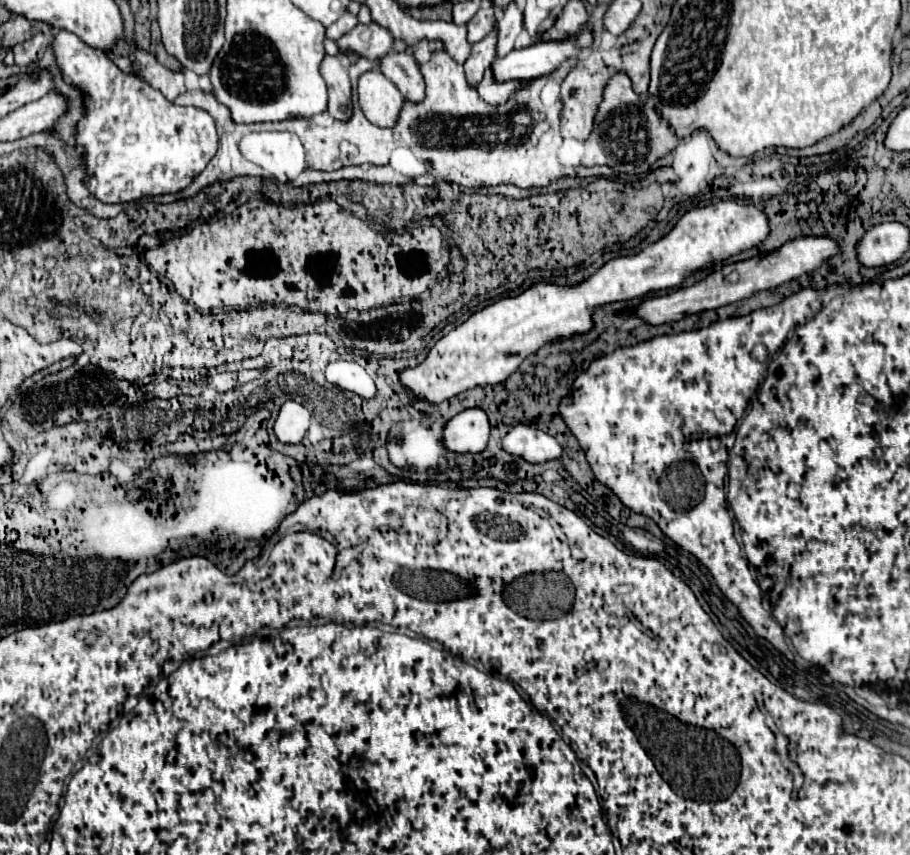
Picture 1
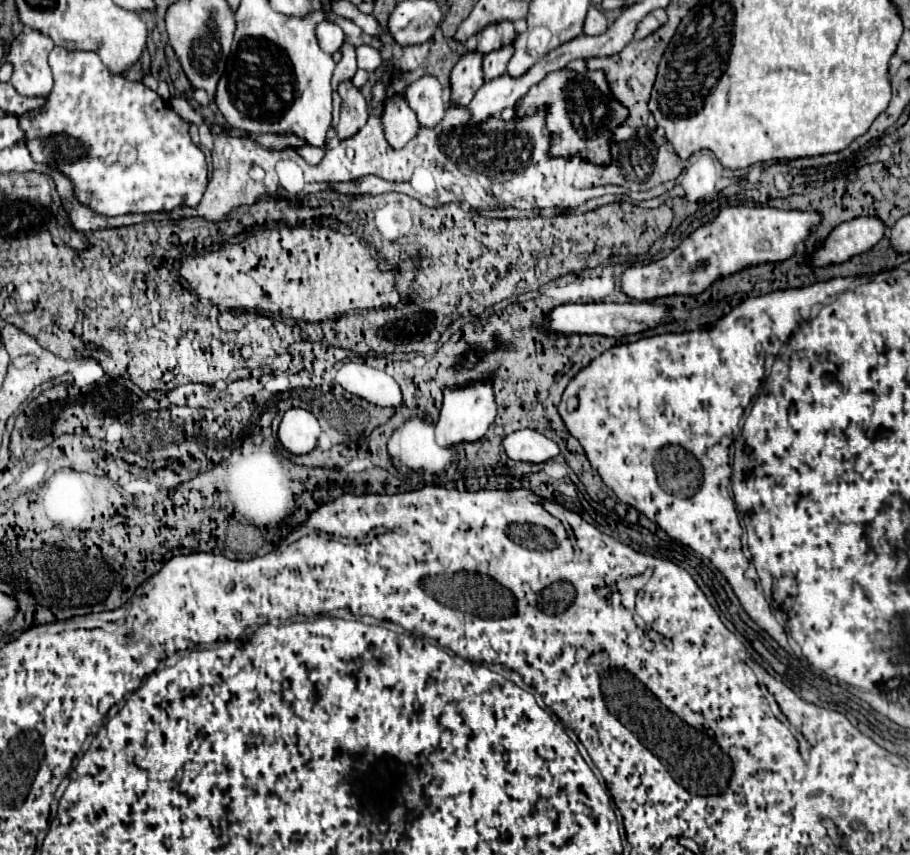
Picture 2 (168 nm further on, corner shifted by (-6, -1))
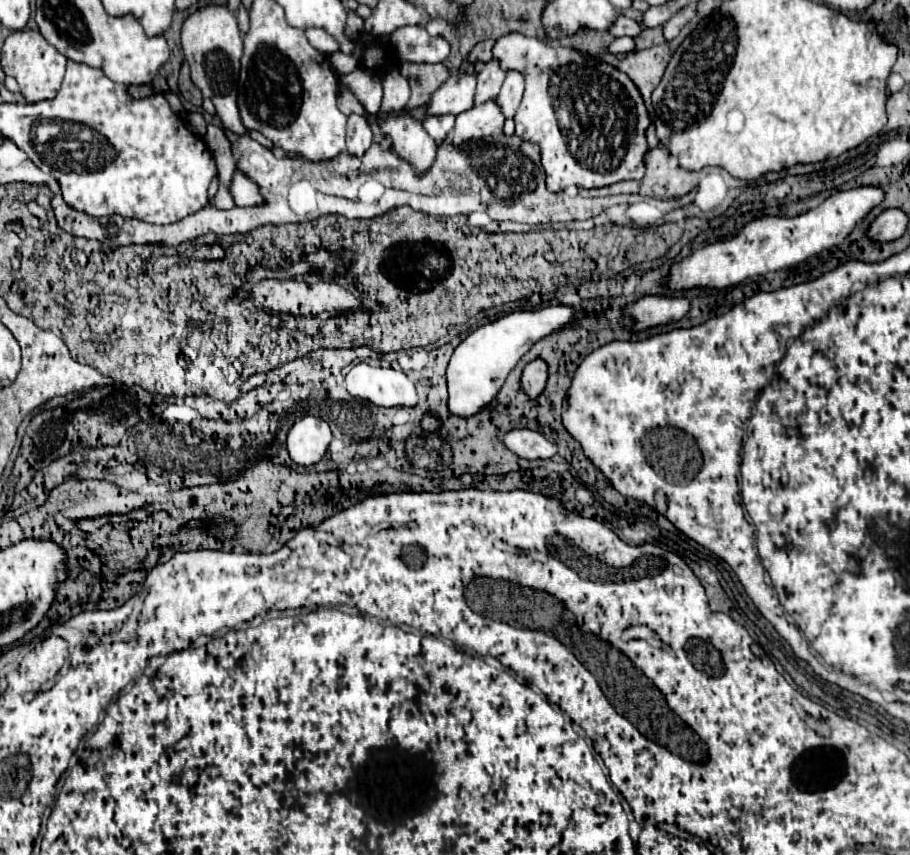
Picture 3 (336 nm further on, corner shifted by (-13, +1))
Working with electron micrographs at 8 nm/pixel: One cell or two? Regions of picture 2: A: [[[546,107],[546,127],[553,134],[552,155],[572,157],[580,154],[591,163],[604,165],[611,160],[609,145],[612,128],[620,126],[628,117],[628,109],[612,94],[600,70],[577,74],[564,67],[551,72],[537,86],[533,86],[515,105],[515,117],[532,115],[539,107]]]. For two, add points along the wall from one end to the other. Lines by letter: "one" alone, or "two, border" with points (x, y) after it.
A: one

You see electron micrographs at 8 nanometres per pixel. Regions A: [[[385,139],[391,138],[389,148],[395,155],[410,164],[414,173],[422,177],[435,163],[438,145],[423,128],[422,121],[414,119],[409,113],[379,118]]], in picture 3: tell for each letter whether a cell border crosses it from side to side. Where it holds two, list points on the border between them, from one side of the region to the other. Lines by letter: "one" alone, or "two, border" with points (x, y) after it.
A: one

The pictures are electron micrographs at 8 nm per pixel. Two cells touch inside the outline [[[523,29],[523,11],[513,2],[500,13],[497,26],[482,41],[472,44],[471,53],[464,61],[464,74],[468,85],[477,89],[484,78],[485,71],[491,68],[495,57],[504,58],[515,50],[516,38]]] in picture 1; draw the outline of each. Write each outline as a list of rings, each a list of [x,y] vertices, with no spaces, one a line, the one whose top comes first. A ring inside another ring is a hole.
[[[513,2],[508,8],[500,13],[497,20],[497,42],[495,42],[496,56],[504,58],[515,50],[516,38],[523,29],[523,11],[517,3]]]
[[[497,28],[484,37],[482,41],[472,44],[471,53],[464,61],[464,74],[468,85],[477,89],[484,78],[485,71],[491,68],[495,61],[495,42],[497,42]]]

